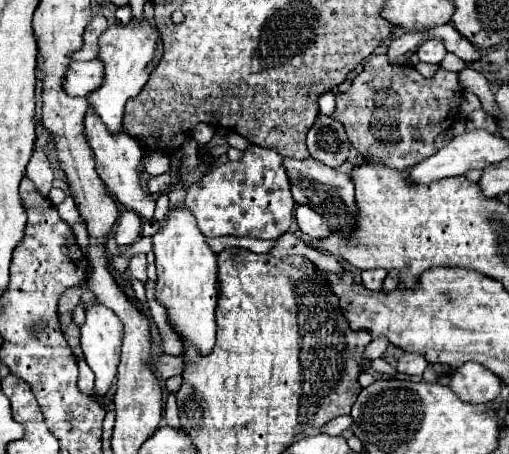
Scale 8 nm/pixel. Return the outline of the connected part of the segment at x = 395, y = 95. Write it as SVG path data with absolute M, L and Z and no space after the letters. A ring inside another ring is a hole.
M373 55L353 79L351 89L335 95L337 109L333 117L345 125L351 145L363 159L401 171L415 165L419 157L437 151L427 145L433 145L433 139L453 125L461 97L463 91L453 71L439 67L431 79L425 79L411 65L391 65L387 55ZM413 129L421 131L423 141L413 141Z

